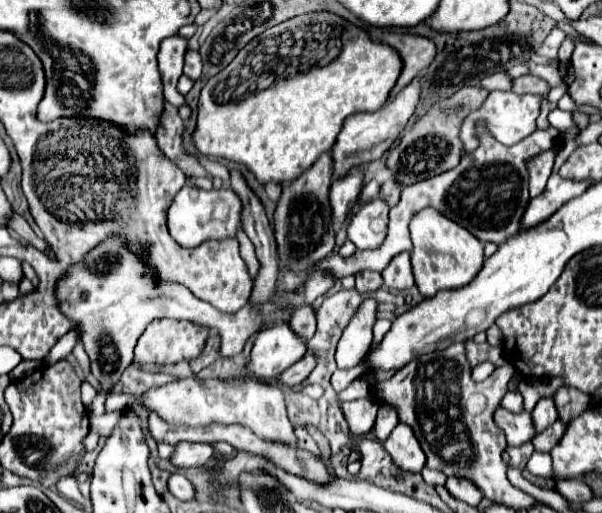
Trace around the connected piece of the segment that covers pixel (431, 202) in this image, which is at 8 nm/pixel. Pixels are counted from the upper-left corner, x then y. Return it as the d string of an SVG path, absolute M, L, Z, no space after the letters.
M482 121L476 123L476 137L480 141L478 149L464 155L458 167L438 175L430 177L428 181L418 181L414 185L408 185L402 189L400 203L390 209L390 223L388 223L388 237L386 241L372 251L356 251L352 257L344 259L338 253L322 259L314 269L326 269L336 279L342 279L346 275L356 275L358 271L370 269L370 271L382 271L390 259L402 251L412 251L412 241L408 233L410 219L424 207L434 207L448 219L456 221L458 225L466 227L472 235L476 235L480 241L494 241L502 245L508 237L520 231L520 217L528 205L528 173L526 173L526 159L556 147L558 143L558 131L554 127L540 131L536 129L530 137L522 139L520 143L506 147L492 139L490 133L484 133Z

